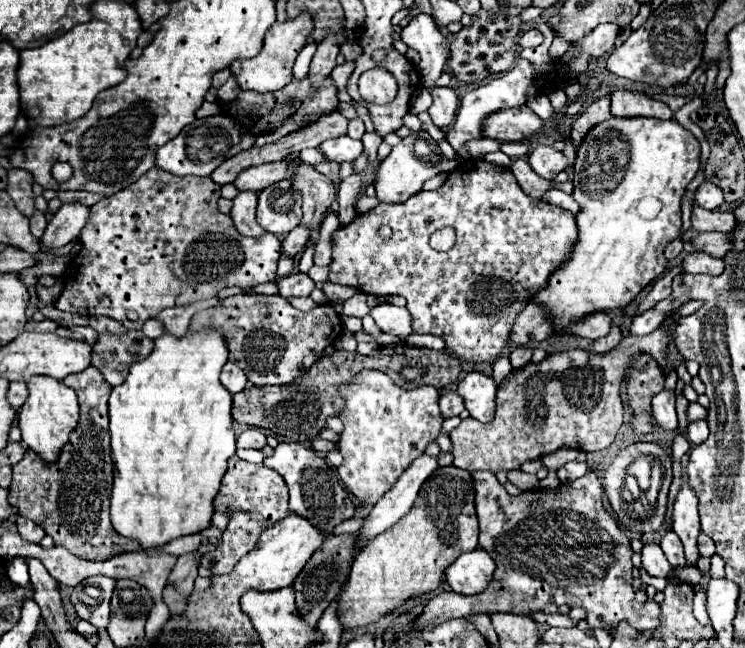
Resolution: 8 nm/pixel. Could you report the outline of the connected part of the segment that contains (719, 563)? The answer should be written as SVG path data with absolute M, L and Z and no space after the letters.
M716 553L711 557L710 575L712 578L723 578L725 576L725 562Z

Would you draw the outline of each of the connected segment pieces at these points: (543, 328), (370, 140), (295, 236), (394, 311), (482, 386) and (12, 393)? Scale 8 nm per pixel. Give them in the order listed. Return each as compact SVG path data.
M529 304L523 308L523 312L515 318L515 324L509 334L509 342L519 344L519 346L529 346L531 338L535 342L543 342L551 336L553 328L551 322L539 304Z
M365 132L361 142L363 142L365 150L369 152L369 164L371 164L371 170L375 172L377 170L377 146L383 142L383 138L375 132Z
M297 226L295 230L291 230L291 232L283 238L283 242L281 242L281 254L287 256L287 258L295 258L297 254L301 254L301 252L305 250L307 238L309 238L309 228Z
M379 304L371 310L371 316L385 334L399 338L407 338L413 334L411 314L407 308L399 308L393 304Z
M469 372L459 382L457 392L465 402L469 416L473 416L479 422L491 422L495 414L495 392L497 392L497 386L491 376L485 376L481 372Z
M11 382L11 384L9 384L7 398L9 398L9 402L11 402L11 406L13 406L15 410L19 410L19 408L25 404L27 394L29 394L29 390L27 390L27 384L25 384L25 382Z

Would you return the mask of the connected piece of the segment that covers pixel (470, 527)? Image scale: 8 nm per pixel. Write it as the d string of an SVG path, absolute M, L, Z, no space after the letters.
M455 466L435 470L435 474L423 482L411 512L367 542L355 556L349 582L339 594L337 616L343 630L353 632L375 624L383 616L397 612L409 598L435 592L443 582L449 562L459 558L459 554L477 548L477 534L479 526L471 474Z

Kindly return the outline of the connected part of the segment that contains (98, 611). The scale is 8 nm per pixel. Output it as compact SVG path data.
M89 576L71 592L71 602L81 620L91 622L97 630L105 630L109 622L109 600L115 580L107 576Z

